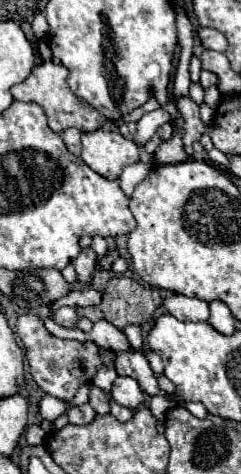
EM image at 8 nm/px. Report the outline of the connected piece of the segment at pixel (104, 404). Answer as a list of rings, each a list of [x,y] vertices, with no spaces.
[[[93,386],[89,390],[89,404],[93,406],[93,410],[97,414],[107,414],[109,412],[109,396],[101,388],[97,388],[97,386]]]

